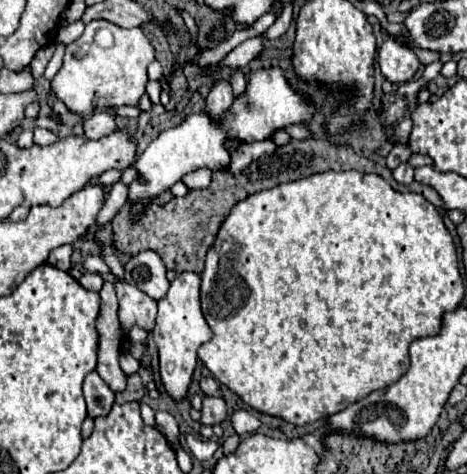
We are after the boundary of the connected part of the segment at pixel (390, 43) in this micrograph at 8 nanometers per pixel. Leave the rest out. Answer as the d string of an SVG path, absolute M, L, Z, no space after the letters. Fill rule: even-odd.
M387 39L379 49L379 69L391 83L407 83L421 67L417 55L395 39Z

